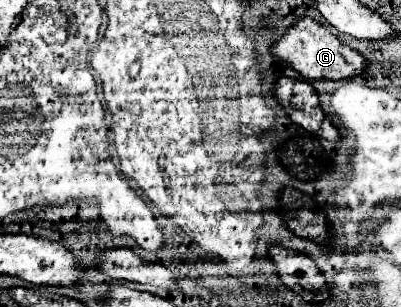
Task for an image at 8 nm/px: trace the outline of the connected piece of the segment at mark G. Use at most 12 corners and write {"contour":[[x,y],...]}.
{"contour":[[299,19],[273,45],[307,81],[363,75],[367,59]]}

